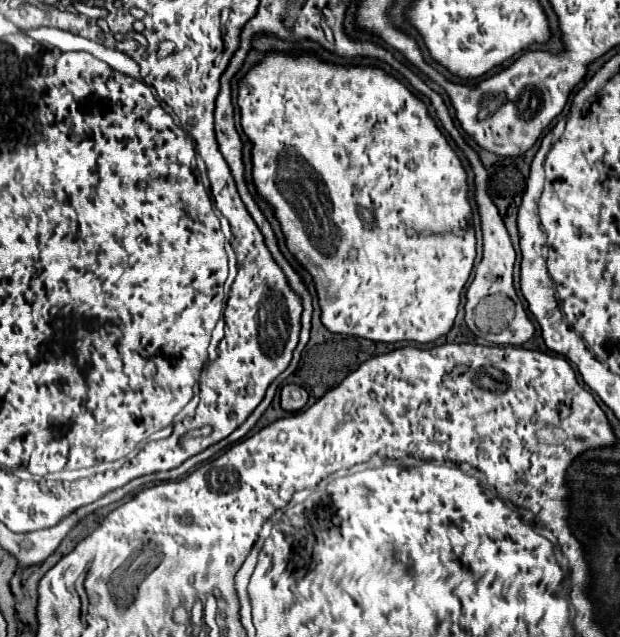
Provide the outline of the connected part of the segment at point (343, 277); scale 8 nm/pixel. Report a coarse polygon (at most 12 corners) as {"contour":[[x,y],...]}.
{"contour":[[381,69],[239,81],[323,325],[429,343],[473,270],[463,165]]}

